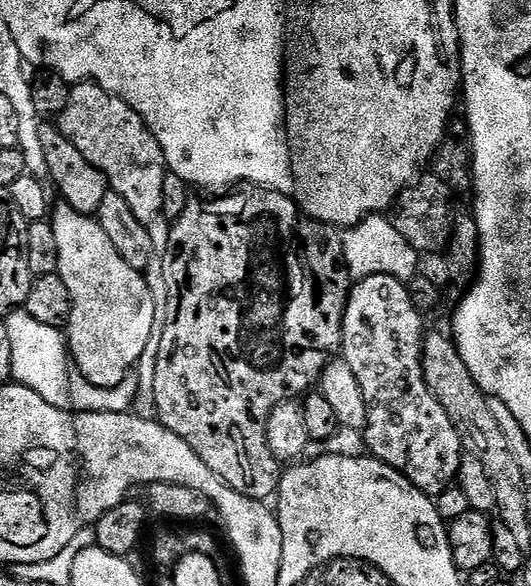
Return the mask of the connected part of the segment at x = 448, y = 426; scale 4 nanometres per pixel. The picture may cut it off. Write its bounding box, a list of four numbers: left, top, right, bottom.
[340,275,463,500]

